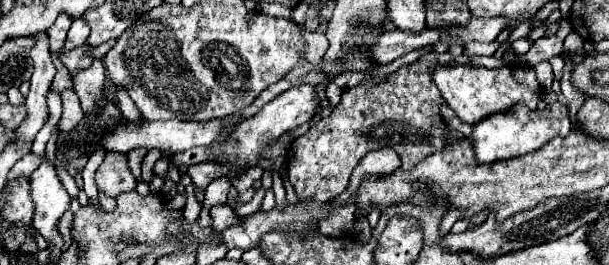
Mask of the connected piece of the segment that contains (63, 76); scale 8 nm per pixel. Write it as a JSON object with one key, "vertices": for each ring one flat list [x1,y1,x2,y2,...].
{"vertices":[[52,53,51,58,56,67,56,74,52,81,51,90,61,93,65,89,72,89,73,83,71,81,69,72,65,66,61,66,59,55]]}

